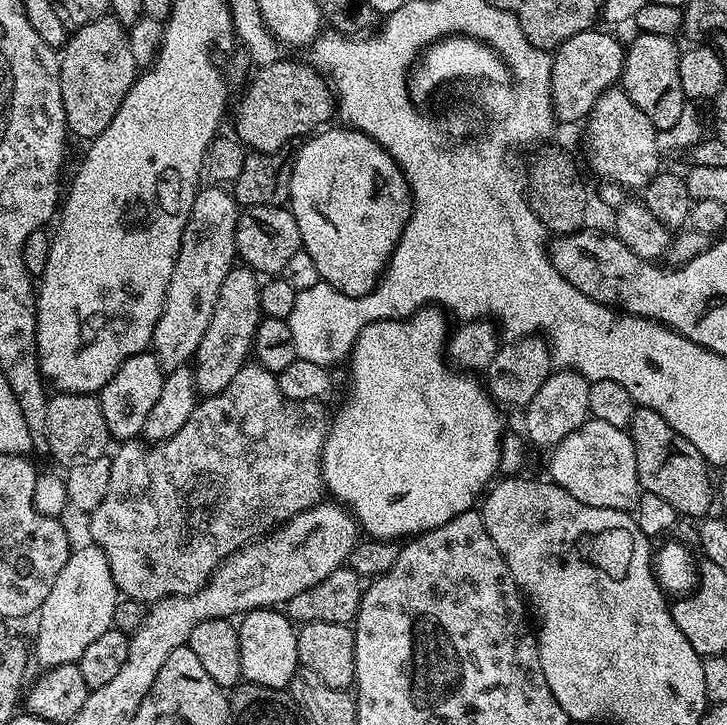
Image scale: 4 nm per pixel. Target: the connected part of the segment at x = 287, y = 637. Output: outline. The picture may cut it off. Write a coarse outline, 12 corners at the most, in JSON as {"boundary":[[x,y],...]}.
{"boundary":[[276,608],[243,613],[247,683],[287,689],[300,663],[297,625]]}

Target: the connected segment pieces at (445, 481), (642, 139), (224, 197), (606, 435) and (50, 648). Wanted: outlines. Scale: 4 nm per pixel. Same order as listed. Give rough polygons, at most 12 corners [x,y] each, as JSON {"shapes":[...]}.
{"shapes":[[[439,307],[379,320],[324,437],[373,540],[473,511],[505,413]],[[623,87],[583,125],[588,164],[642,190],[661,171],[657,129]],[[206,186],[152,335],[165,373],[196,355],[237,257],[235,197]],[[589,418],[549,456],[551,483],[623,512],[642,491],[632,437]],[[106,554],[69,555],[42,602],[34,660],[80,661],[113,623]]]}

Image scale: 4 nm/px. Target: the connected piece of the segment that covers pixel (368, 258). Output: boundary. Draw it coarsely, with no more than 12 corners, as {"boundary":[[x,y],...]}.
{"boundary":[[347,126],[299,145],[303,251],[375,290],[412,213],[392,155]]}

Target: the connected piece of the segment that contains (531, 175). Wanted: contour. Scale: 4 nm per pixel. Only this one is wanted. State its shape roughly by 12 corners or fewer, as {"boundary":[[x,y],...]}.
{"boundary":[[568,152],[528,168],[528,204],[553,237],[581,231],[588,188]]}

